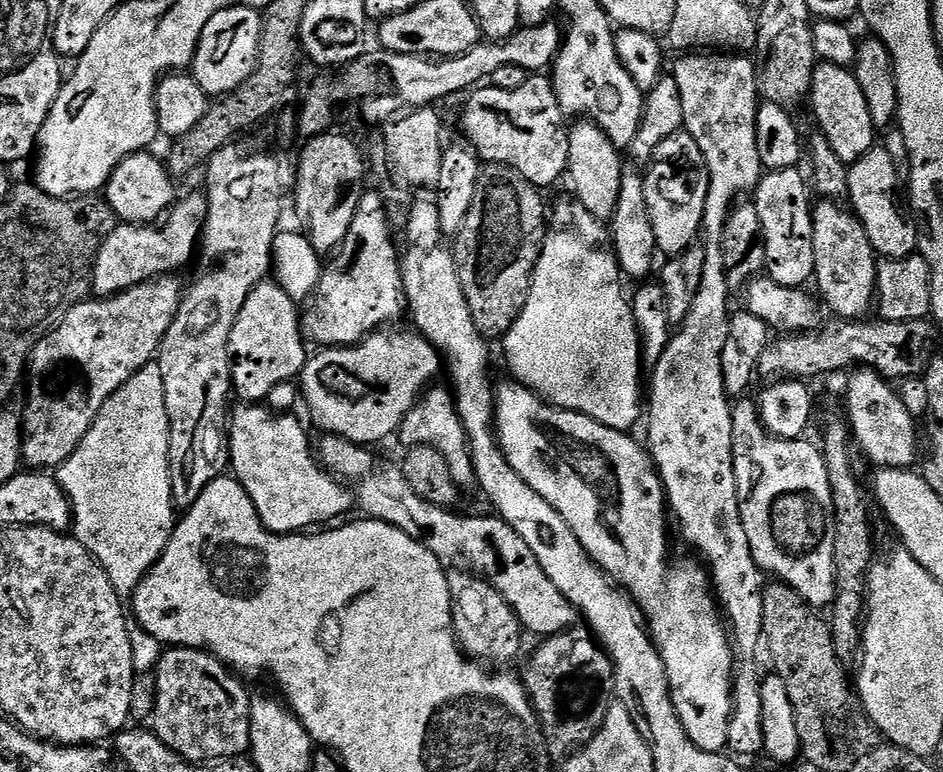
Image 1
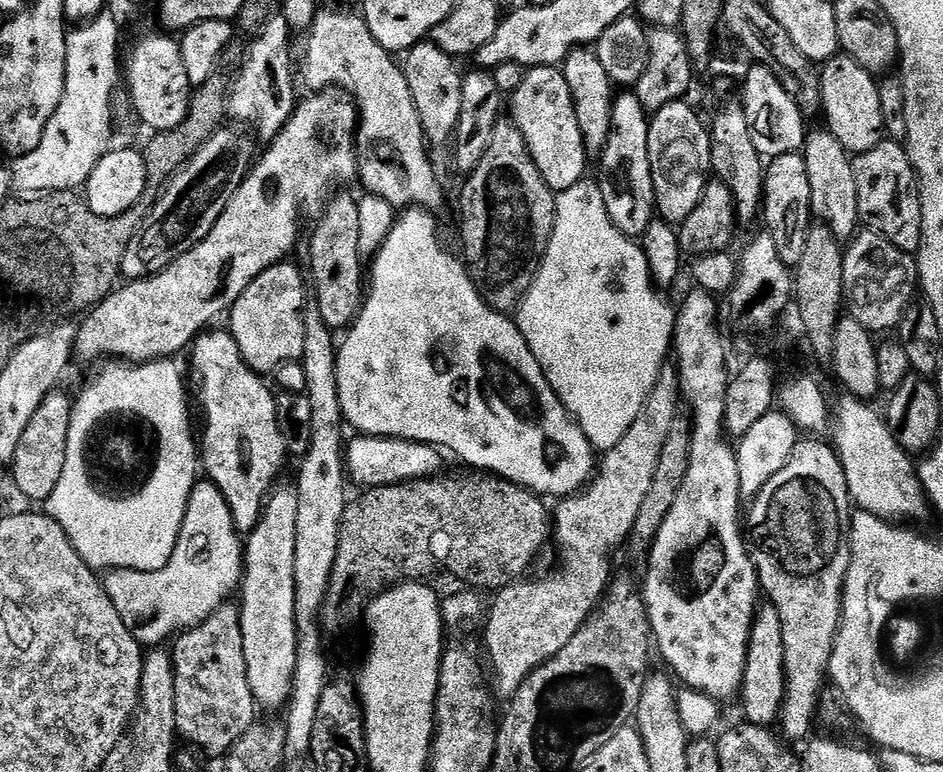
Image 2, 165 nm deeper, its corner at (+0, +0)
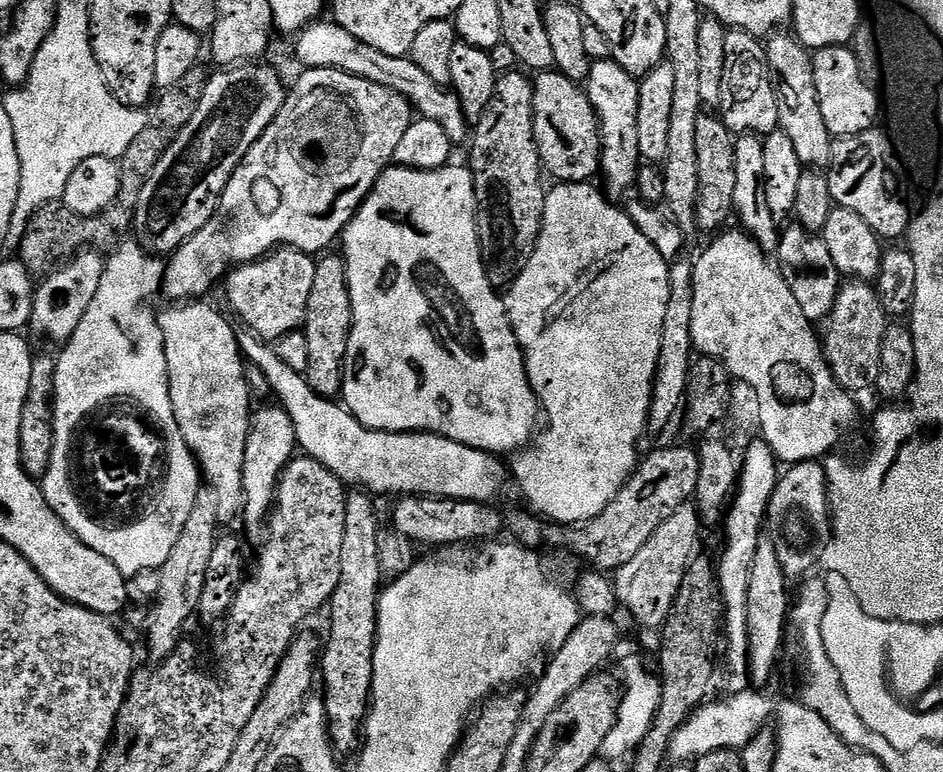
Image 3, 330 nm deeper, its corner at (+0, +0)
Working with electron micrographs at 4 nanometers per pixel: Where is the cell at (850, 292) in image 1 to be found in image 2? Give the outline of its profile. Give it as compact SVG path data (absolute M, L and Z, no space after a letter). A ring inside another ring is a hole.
M827 130L807 133L802 155L806 162L806 174L810 174L810 202L813 217L833 232L839 242L848 242L861 227L858 210L858 182L854 182L853 157Z

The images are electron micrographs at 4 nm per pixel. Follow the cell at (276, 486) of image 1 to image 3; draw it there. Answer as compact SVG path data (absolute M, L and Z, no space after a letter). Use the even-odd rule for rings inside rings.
M188 302L183 306L172 306L169 312L160 312L160 333L164 339L164 353L168 367L170 394L167 403L172 404L174 427L184 441L184 447L191 450L202 473L203 483L216 499L216 514L221 525L239 517L244 502L242 470L246 458L246 438L252 425L252 392L248 389L248 376L244 373L246 360L240 351L238 332L228 325L227 315L219 316L208 302Z

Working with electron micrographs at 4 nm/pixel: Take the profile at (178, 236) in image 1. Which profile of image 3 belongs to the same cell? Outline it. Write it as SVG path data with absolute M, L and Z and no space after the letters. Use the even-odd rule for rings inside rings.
M237 66L216 72L217 76L209 82L208 89L199 93L194 118L186 122L178 138L168 147L166 154L162 154L149 180L142 186L137 199L134 240L146 253L157 258L171 257L177 248L214 219L218 212L220 195L226 190L234 170L238 170L250 146L254 146L254 142L262 138L270 122L274 122L278 110L284 104L286 84L284 88L274 69L256 67L260 66Z

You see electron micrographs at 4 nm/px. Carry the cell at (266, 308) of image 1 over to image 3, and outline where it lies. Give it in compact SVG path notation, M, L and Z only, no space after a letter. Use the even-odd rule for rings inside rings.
M277 250L262 260L255 260L252 264L245 264L229 271L226 277L228 284L228 304L232 307L231 315L245 324L249 333L255 334L265 342L276 342L283 336L299 329L304 322L304 315L310 302L310 286L314 284L314 270L316 260L309 253L295 250Z

